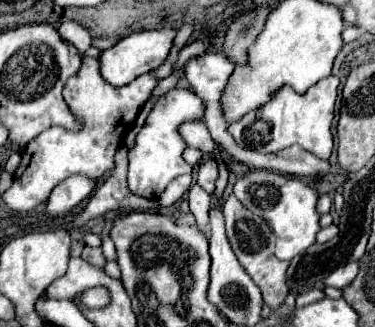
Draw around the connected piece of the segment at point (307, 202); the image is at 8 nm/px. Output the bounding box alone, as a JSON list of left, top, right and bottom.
[234,171,320,261]

